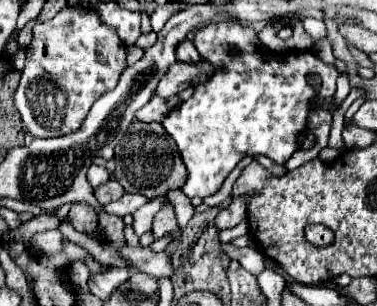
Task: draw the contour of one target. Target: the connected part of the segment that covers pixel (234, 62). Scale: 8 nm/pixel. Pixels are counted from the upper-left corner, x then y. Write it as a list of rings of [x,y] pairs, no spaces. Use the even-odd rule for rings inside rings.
[[[221,21],[209,23],[195,31],[193,39],[199,55],[209,63],[215,63],[215,75],[207,79],[207,83],[199,83],[191,99],[177,105],[167,119],[163,121],[165,131],[177,143],[177,149],[187,167],[187,181],[181,191],[193,199],[205,199],[215,195],[227,175],[245,159],[247,155],[267,155],[277,165],[285,165],[285,161],[299,149],[299,139],[307,131],[307,119],[315,99],[327,99],[335,95],[335,81],[339,71],[333,65],[325,65],[311,51],[291,51],[285,57],[275,55],[269,47],[265,47],[257,31],[241,25],[239,21]],[[231,47],[239,51],[239,55],[229,55]]]

